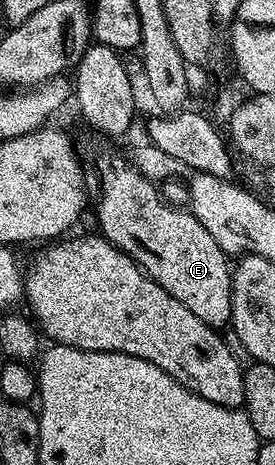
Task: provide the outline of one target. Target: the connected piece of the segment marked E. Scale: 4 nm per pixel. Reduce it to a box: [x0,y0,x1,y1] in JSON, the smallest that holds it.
[95,157,231,331]

